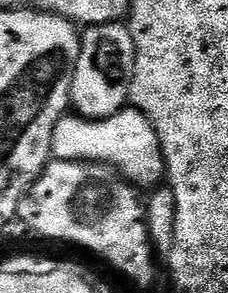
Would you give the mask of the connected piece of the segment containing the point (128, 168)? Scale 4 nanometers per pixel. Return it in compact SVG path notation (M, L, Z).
M135 109L119 111L109 119L82 119L75 113L65 114L52 134L52 155L79 163L106 163L140 189L155 188L166 175L164 154L152 122Z

